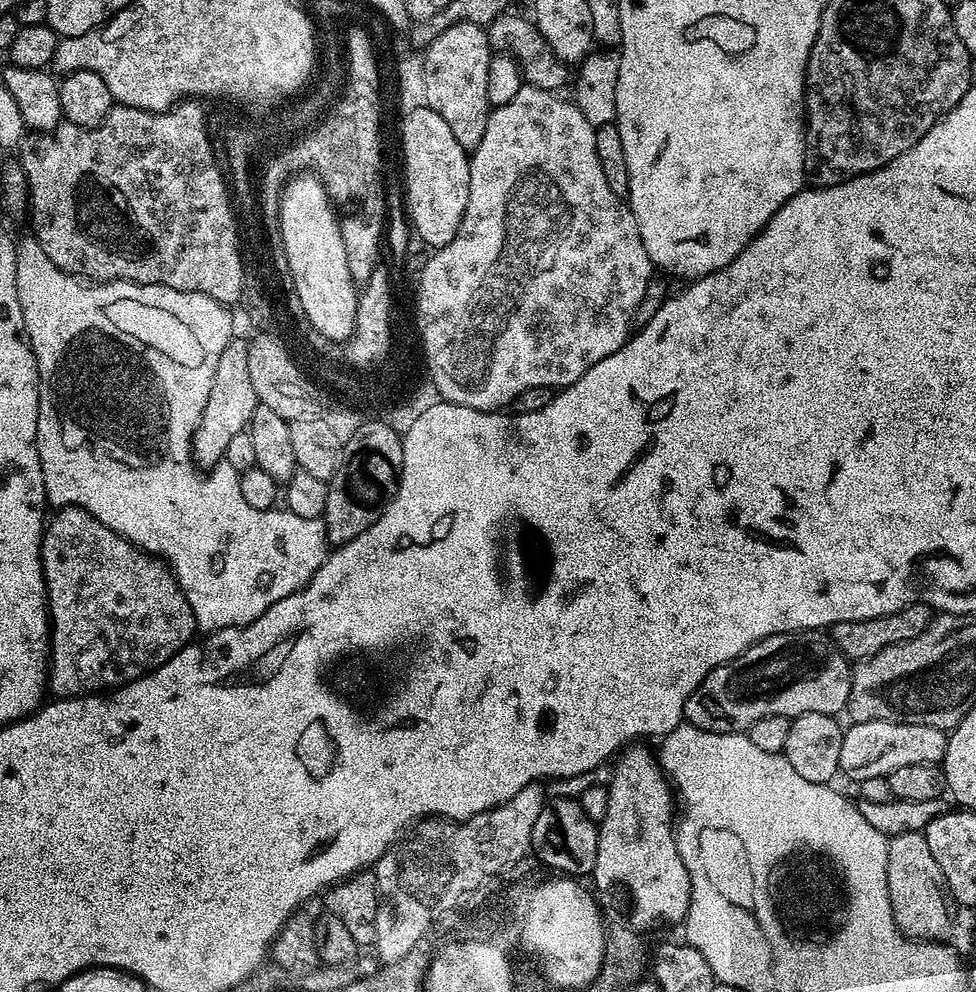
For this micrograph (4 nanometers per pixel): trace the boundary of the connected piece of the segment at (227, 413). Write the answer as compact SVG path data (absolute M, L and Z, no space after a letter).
M234 338L226 346L226 350L222 350L222 358L218 358L218 370L212 379L210 398L206 402L206 410L200 419L200 427L192 436L192 458L197 465L211 466L221 463L230 438L234 438L234 434L245 431L254 414L258 401L254 394L254 386L250 383L247 353L248 340Z

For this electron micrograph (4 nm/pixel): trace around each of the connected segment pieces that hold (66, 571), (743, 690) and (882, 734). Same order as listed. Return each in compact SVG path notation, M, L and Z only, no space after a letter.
M61 508L55 513L57 516L47 521L44 537L40 543L40 561L44 571L44 591L50 617L50 651L48 653L48 688L56 698L71 698L73 696L90 696L104 694L109 690L119 690L125 684L142 678L147 672L152 672L158 666L165 664L178 650L193 643L198 629L196 619L190 610L190 602L181 590L179 582L172 574L172 569L158 556L136 548L126 538L122 538L114 530L110 530L102 522L98 522L86 510L81 508Z
M816 630L774 634L752 644L738 658L710 670L684 707L684 720L707 732L740 734L758 718L802 714L836 716L848 707L852 669L847 656Z
M871 720L849 723L844 728L840 772L853 776L856 782L866 778L889 776L902 766L940 764L948 745L945 729L925 724L899 724L896 720Z

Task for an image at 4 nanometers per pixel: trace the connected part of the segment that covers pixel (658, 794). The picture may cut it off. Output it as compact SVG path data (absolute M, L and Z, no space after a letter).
M629 746L615 757L612 768L612 781L606 785L610 806L606 806L606 818L599 821L598 858L591 879L600 888L612 888L615 884L621 889L632 888L631 897L636 903L634 918L639 920L677 920L684 912L684 904L690 904L690 874L678 854L674 816L672 820L672 800L674 792L670 781L664 775L657 757L644 746Z

